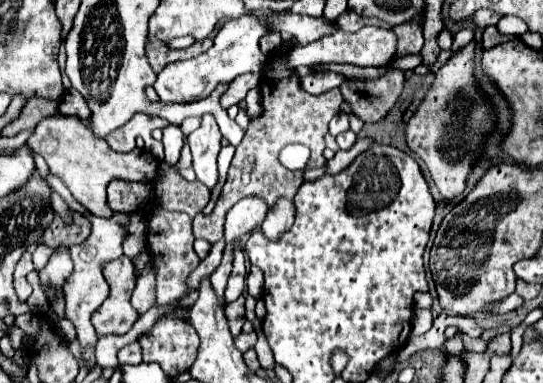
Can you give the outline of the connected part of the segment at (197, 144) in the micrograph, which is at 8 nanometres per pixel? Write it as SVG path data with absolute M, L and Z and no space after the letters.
M212 113L202 115L202 123L196 131L188 135L188 145L194 159L194 171L196 179L202 181L208 189L212 189L218 181L218 169L216 169L216 155L220 151L220 129Z

